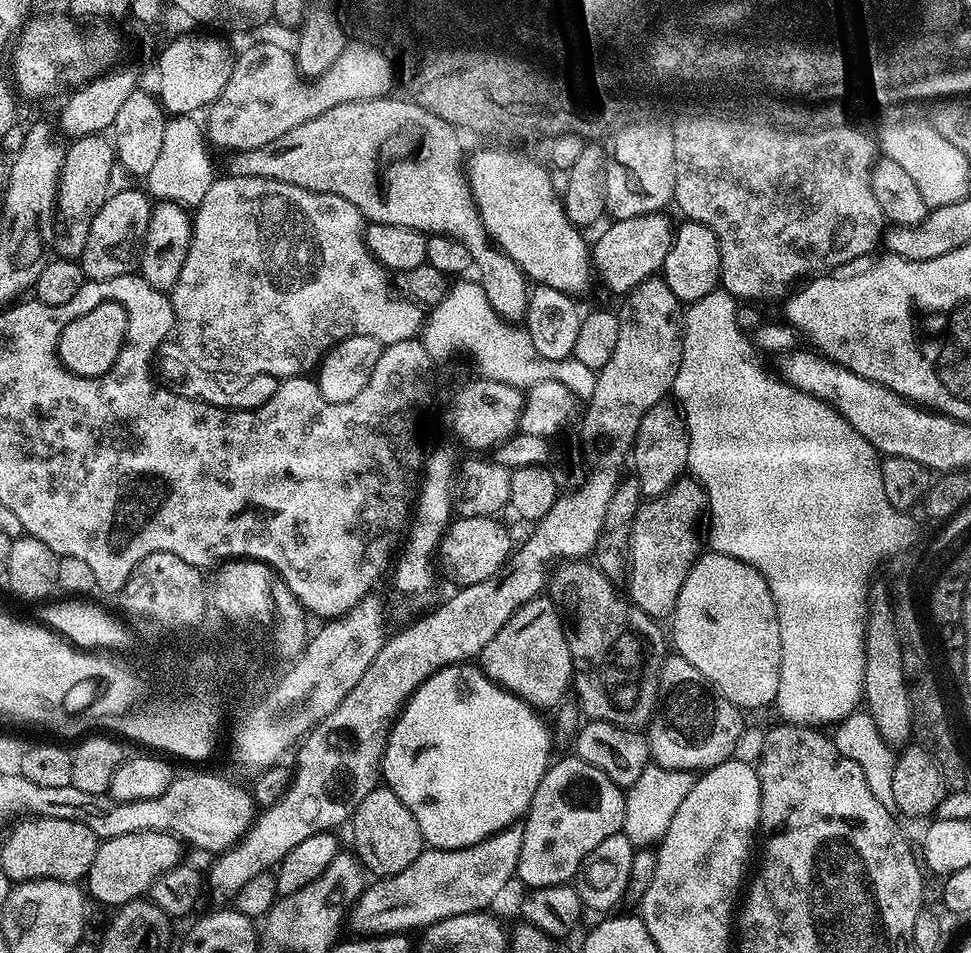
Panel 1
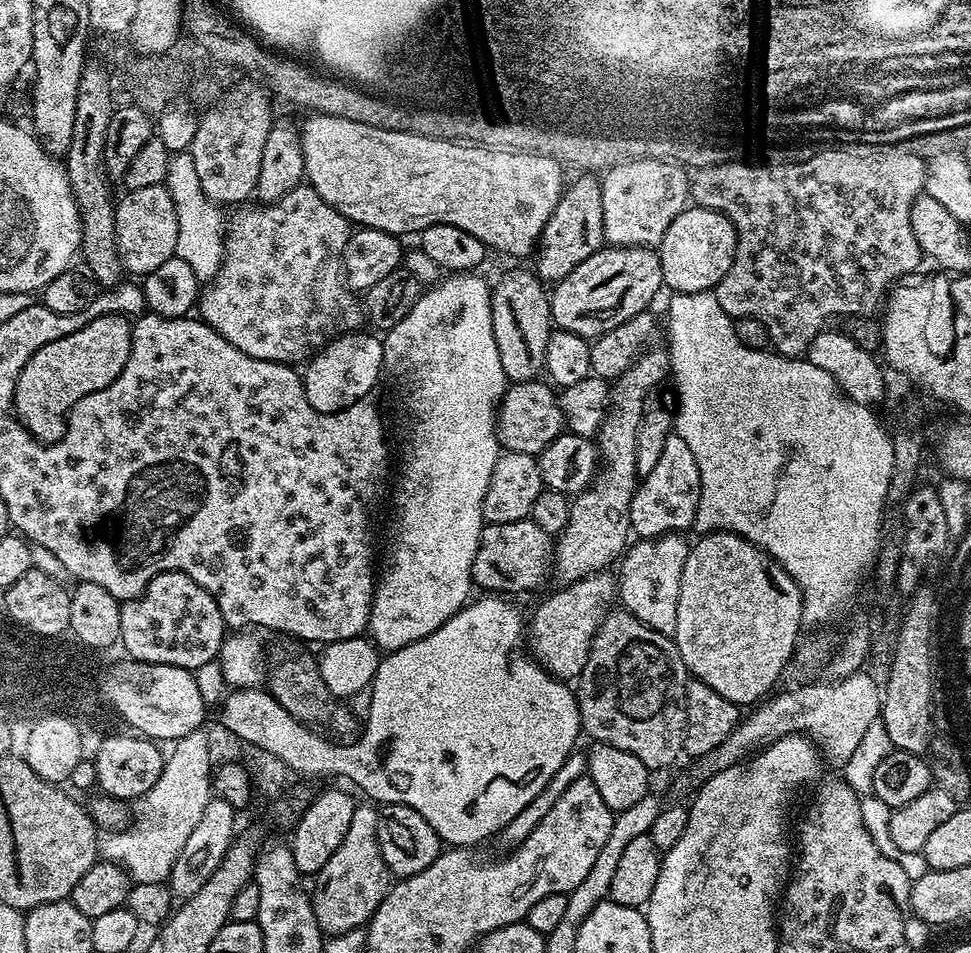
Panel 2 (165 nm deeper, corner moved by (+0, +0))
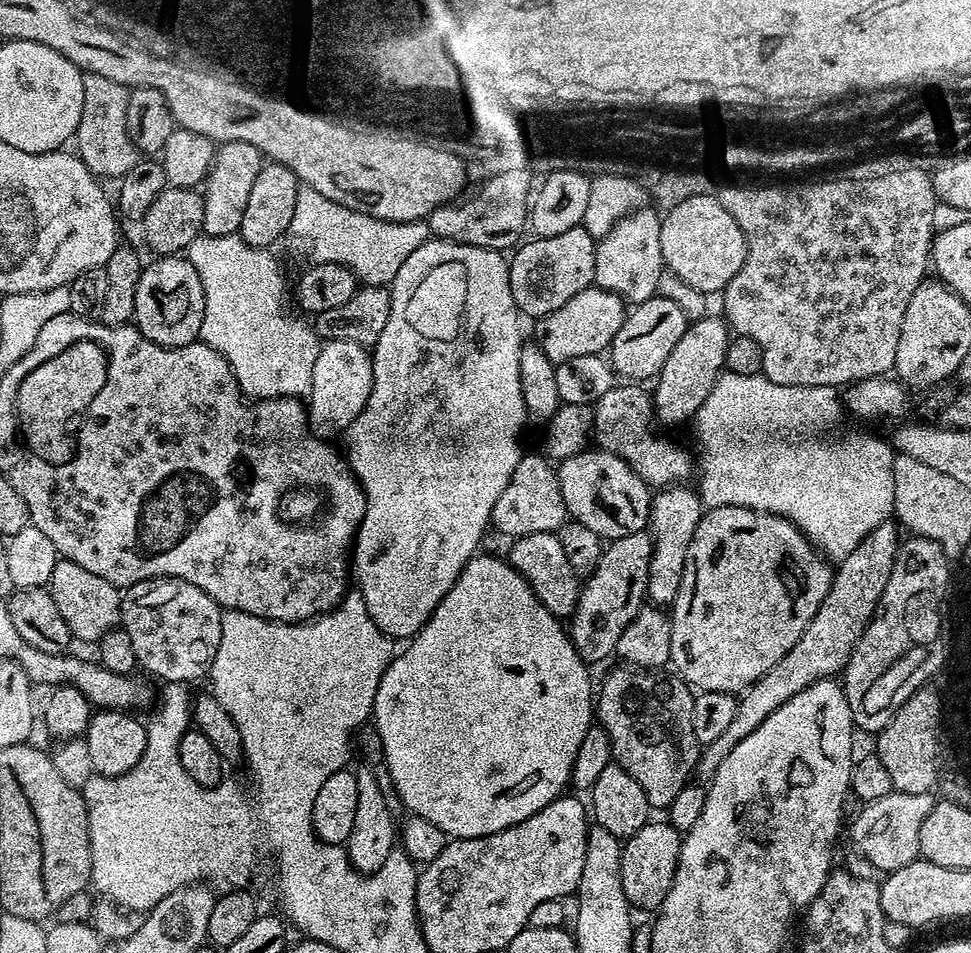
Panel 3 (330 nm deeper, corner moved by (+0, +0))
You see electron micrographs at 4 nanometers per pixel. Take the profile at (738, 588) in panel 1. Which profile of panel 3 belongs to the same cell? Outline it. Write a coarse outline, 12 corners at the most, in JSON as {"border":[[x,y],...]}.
{"border":[[701,515],[670,606],[675,675],[740,694],[834,568],[786,516]]}

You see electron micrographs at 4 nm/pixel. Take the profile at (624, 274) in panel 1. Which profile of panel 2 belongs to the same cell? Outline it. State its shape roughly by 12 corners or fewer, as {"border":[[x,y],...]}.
{"border":[[600,247],[554,284],[552,323],[597,340],[662,292],[659,251]]}

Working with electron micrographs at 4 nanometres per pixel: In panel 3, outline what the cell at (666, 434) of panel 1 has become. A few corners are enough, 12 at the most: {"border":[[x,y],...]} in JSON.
{"border":[[695,487],[652,497],[647,599],[671,606],[702,515]]}

